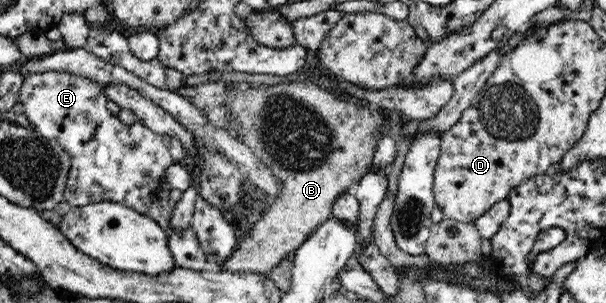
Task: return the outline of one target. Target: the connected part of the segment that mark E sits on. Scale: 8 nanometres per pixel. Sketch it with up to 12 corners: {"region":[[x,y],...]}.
{"region":[[25,75],[30,127],[70,155],[62,201],[147,213],[175,163],[103,86]]}

